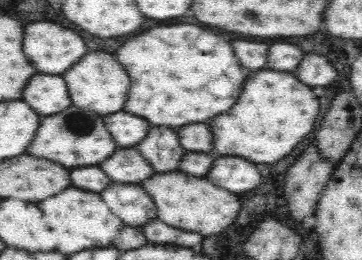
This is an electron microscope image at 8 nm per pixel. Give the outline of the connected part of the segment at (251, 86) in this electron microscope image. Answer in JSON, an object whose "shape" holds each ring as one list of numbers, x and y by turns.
{"shape":[[256,71,244,79,234,107,210,119,212,151,222,157,244,157,252,163,280,161,314,129,316,115,318,99,312,95,312,89,302,85,294,75]]}

